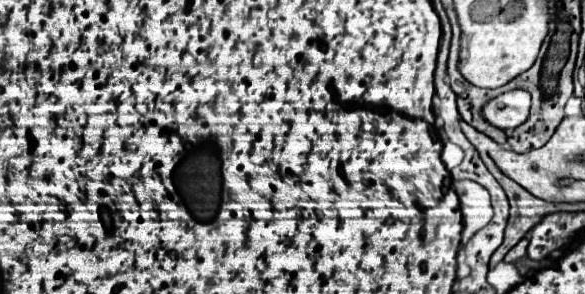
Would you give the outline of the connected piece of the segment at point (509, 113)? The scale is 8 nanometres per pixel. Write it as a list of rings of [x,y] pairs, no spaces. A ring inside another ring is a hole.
[[[514,89],[490,99],[486,107],[482,107],[482,117],[492,127],[510,131],[528,119],[528,109],[530,109],[530,93],[524,89]]]

